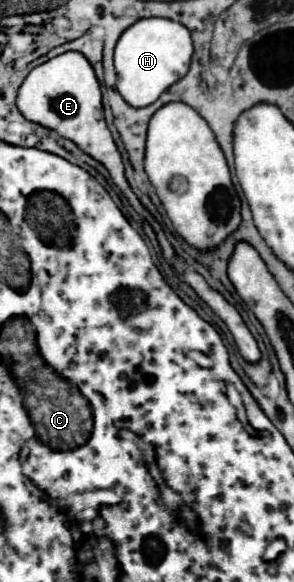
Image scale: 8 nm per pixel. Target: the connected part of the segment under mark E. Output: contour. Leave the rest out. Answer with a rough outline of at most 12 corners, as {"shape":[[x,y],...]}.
{"shape":[[83,54],[35,66],[19,88],[27,120],[109,170],[139,214]]}

